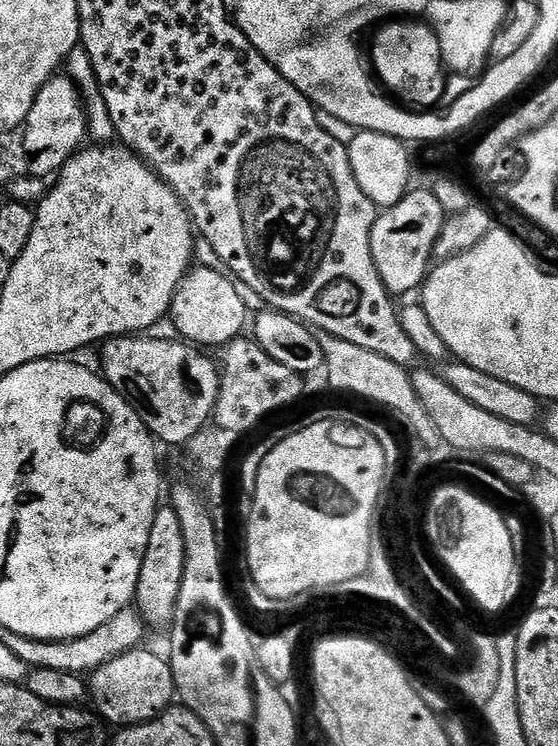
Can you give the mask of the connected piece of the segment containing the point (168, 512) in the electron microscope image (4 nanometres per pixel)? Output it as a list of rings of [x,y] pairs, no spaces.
[[[161,506],[154,514],[154,527],[150,530],[150,546],[142,558],[142,574],[138,578],[136,587],[135,607],[144,618],[145,625],[164,624],[171,625],[172,615],[176,613],[178,590],[182,586],[182,570],[186,562],[186,542],[182,542],[182,526],[178,522],[178,514],[174,514],[171,506]]]

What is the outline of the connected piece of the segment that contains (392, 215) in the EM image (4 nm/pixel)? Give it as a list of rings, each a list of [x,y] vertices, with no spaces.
[[[431,190],[405,191],[397,204],[383,209],[377,215],[374,230],[370,234],[370,250],[374,258],[374,266],[386,290],[393,297],[399,298],[412,291],[415,293],[428,279],[438,234],[442,234],[445,219],[446,213],[442,202],[434,198]]]

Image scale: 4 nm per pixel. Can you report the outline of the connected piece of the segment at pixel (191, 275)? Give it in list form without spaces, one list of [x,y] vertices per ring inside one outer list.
[[[196,266],[184,275],[184,280],[176,288],[172,299],[171,320],[173,326],[181,332],[179,335],[189,345],[213,350],[237,339],[243,333],[240,331],[243,328],[245,331],[249,323],[250,313],[238,298],[233,281],[227,275]]]

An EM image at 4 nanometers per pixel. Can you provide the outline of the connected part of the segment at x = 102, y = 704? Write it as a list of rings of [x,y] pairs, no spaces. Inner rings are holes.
[[[141,646],[106,662],[106,666],[98,666],[98,670],[90,676],[90,696],[96,699],[95,711],[101,721],[115,726],[131,726],[144,724],[173,707],[176,696],[176,683],[171,663],[164,660],[156,652],[147,652]]]

